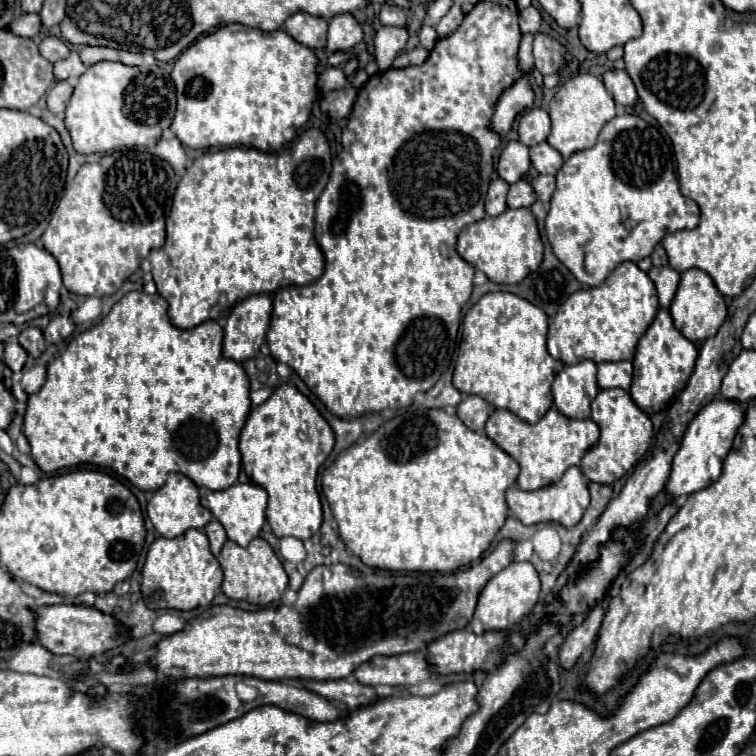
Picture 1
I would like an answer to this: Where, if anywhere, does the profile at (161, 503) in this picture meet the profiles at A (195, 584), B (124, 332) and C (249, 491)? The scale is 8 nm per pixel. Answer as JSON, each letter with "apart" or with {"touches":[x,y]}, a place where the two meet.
{"A":{"touches":[179,535]},"B":{"touches":[179,473]},"C":{"touches":[206,507]}}

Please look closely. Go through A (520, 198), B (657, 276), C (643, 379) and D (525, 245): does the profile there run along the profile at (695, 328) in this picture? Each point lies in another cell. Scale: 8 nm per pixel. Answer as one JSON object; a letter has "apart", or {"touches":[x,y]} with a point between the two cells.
{"A":"apart","B":{"touches":[676,290]},"C":{"touches":[678,329]},"D":"apart"}

